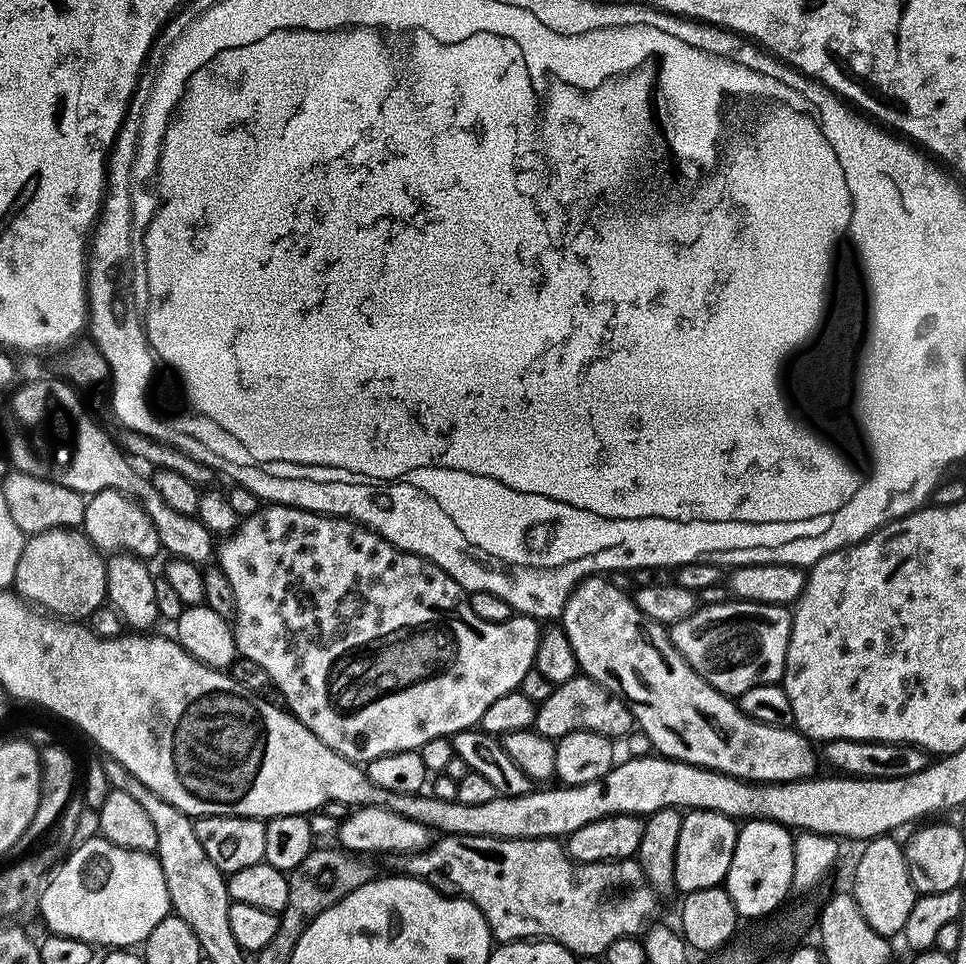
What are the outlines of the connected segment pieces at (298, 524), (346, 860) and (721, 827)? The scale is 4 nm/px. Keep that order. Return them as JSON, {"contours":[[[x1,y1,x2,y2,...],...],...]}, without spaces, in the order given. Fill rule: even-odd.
{"contours":[[[269,503,261,512,248,517,245,515,239,521,239,528,219,541,219,558,218,567,226,574,232,591,237,653,243,658,245,656,250,663,257,664,272,679,287,711,301,720,322,742,326,742,330,750,342,754,347,760,355,760,361,766,366,766,374,758,382,758,382,754,415,752,434,738,451,738,457,732,475,729,482,714,486,714,486,710,490,710,490,706,494,706,502,694,519,689,522,678,526,678,536,663,542,628,533,617,516,614,504,624,483,621,471,609,469,593,450,574,446,574,430,560,423,560,420,556,395,548,377,532,353,520,324,516,292,505]],[[320,846,308,855,292,872,287,873,288,878,288,906,286,916,292,920,307,921,322,910,334,906,346,894,358,890,366,882,374,878,372,868,367,859,356,854,345,854,343,851,331,852,331,847]],[[688,810,683,813,682,830,678,833,678,850,674,854,674,882,681,893,719,888,723,885,734,858,738,824,735,819,710,810]]]}

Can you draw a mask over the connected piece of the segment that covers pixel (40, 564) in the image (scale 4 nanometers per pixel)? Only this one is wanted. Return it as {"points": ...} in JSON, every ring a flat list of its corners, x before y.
{"points":[[80,530,38,532,25,539,14,588,25,601,57,618,87,618,102,607,108,595,105,563,105,557]]}

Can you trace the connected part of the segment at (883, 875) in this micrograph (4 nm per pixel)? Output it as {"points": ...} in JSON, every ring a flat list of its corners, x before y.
{"points":[[876,838,863,848,865,850,856,864,850,891,862,918,866,918,868,925,877,934,890,938,902,930,902,922,906,922,918,893,910,882,904,849,899,843,896,845,892,838]]}

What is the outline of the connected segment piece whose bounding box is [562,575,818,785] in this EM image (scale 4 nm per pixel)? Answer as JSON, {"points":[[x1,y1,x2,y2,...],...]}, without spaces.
{"points":[[603,575,588,576,577,585,565,604,564,613,562,615,562,621,564,621,562,622,562,629,568,636,570,646,573,648,573,652,576,655,579,671,583,673,583,675,591,678,594,682,598,682,606,691,610,694,614,694,619,700,623,700,624,703,627,704,628,709,632,712,632,719,635,727,639,729,639,731,644,732,646,738,650,738,653,749,655,749,657,753,660,751,662,755,669,756,672,760,681,760,684,764,697,764,694,766,700,770,722,772,725,776,735,776,738,780,759,782,761,785,786,784,799,781,801,778,812,778,817,775,816,756,818,760,818,752,817,749,816,752,812,749,815,748,813,741,797,731,795,727,781,726,778,724,760,724,756,720,749,718,745,712,741,712,735,699,723,696,718,690,714,690,712,686,704,681,704,679,684,661,682,654,678,654,678,650,673,648,671,640,668,639,667,631,657,631,660,633,657,634,656,640,651,640,651,638,644,633,646,621,642,613,636,609,636,603,633,597,629,595,629,593,627,596,622,589,615,588,608,580,611,579,605,578]]}

